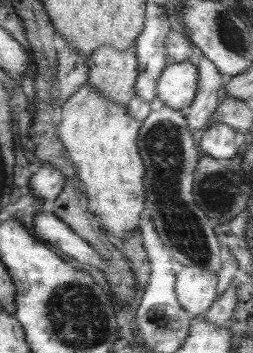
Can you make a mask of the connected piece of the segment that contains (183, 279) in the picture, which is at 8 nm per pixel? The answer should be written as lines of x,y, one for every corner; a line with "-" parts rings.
183,267
175,273
177,303
189,317
202,315
215,301
217,275
198,267

